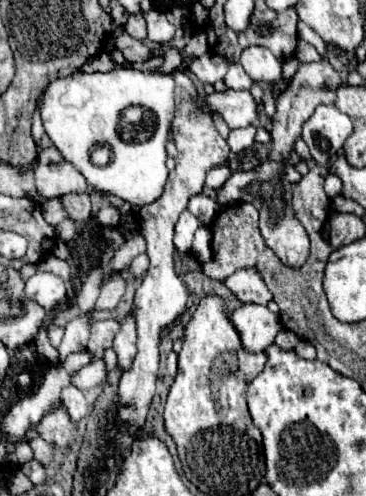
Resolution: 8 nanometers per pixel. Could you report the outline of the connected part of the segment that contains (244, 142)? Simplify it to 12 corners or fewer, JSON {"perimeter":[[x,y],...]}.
{"perimeter":[[255,127],[233,129],[227,143],[235,155],[255,145]]}

